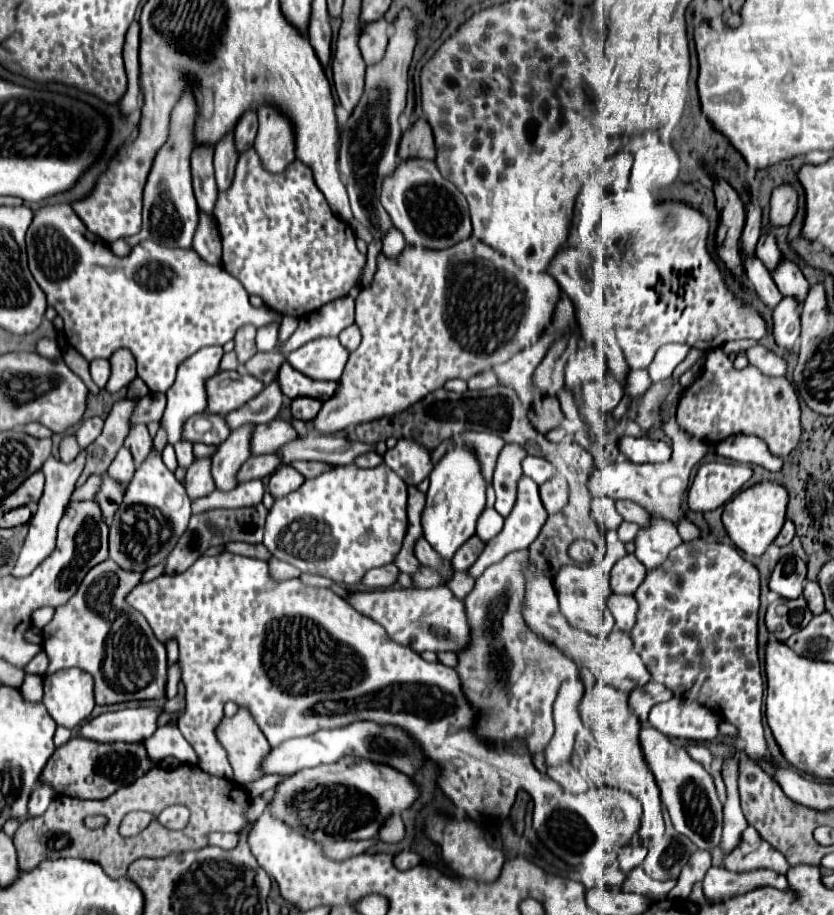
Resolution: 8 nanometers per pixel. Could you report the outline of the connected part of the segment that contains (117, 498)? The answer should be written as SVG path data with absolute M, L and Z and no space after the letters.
M102 475L102 483L98 493L94 495L96 503L100 503L100 511L104 515L104 523L110 523L110 519L114 517L116 509L120 507L124 497L124 485L116 483L116 479L112 479L110 475Z

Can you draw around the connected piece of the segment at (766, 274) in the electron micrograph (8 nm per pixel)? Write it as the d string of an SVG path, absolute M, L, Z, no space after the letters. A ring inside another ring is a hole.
M742 253L742 265L744 265L744 273L748 277L748 281L752 283L752 287L756 289L758 297L770 305L776 307L782 301L782 295L772 279L772 273L760 263L760 259L756 259L754 255L746 255Z

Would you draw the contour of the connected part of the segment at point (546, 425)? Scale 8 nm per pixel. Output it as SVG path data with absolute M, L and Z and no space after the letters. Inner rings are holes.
M542 397L540 401L536 401L532 407L530 407L530 423L542 433L546 435L548 431L556 429L562 425L564 421L564 413L560 409L560 403L556 397Z

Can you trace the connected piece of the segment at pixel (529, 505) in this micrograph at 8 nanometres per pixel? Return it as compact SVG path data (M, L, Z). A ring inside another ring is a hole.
M522 477L522 479L520 479L520 483L518 483L518 501L516 501L514 509L516 509L516 513L510 513L510 515L504 519L504 529L502 529L494 539L490 539L490 541L486 543L486 549L482 551L482 555L478 557L478 561L468 569L472 577L478 579L478 577L482 575L482 571L484 571L488 565L498 563L498 561L500 561L502 557L506 557L508 553L530 547L530 543L536 539L536 535L540 533L542 525L546 523L548 513L546 513L542 501L540 501L538 485L536 485L530 477Z

